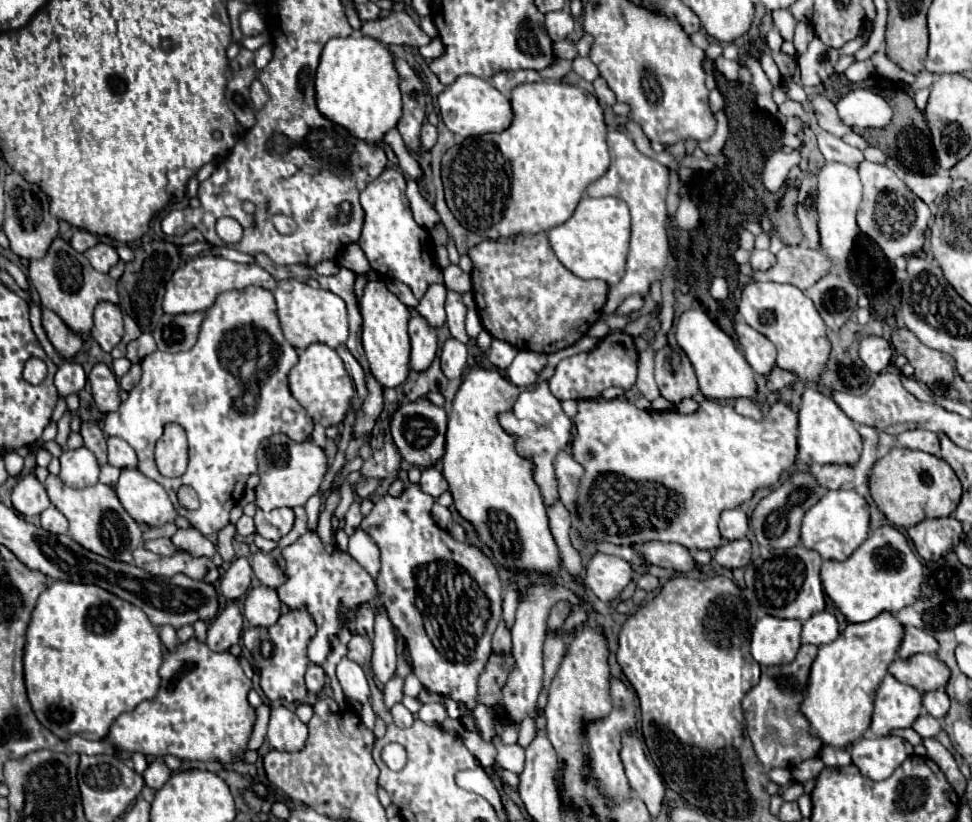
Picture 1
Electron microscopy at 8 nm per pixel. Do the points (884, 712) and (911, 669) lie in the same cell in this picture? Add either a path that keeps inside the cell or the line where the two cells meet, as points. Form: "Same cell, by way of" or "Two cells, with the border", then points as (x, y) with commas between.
Two cells, with the border (888, 672), (897, 681), (915, 687), (922, 694)

